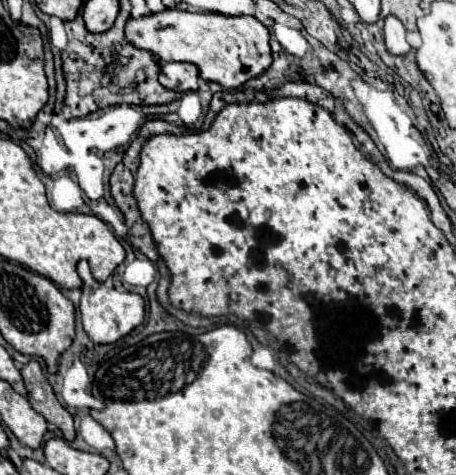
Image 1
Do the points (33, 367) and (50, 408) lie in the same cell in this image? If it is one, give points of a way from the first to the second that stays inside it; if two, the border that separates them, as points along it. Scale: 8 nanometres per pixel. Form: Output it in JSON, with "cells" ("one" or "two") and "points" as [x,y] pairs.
{"cells":"one","points":[[48,392]]}

